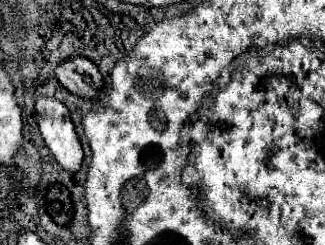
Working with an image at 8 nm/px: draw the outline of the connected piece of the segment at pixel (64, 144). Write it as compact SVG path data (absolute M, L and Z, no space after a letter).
M36 99L36 121L54 159L68 171L78 171L84 159L68 107L58 99Z

